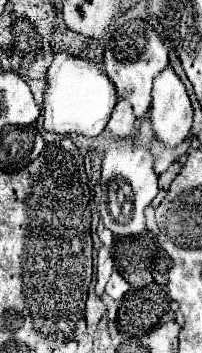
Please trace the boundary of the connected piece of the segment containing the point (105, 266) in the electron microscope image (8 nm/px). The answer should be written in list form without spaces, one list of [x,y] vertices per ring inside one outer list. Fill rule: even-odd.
[[[101,247],[99,251],[99,259],[97,259],[97,285],[95,285],[95,291],[97,291],[97,297],[101,297],[105,293],[105,285],[113,273],[113,261],[111,261],[111,255],[107,253],[105,247]]]

